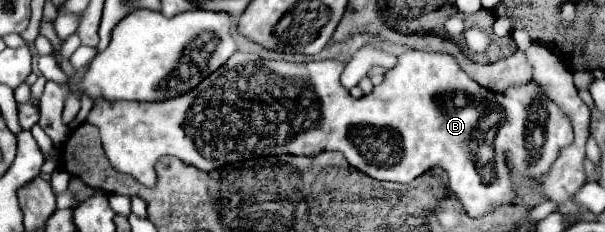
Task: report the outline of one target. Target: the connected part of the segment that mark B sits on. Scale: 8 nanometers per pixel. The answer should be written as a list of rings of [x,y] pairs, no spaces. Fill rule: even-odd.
[[[406,50],[398,56],[394,68],[390,68],[380,86],[374,92],[352,98],[350,92],[338,80],[338,68],[344,68],[340,60],[316,60],[316,62],[278,62],[266,60],[256,54],[234,52],[228,62],[206,76],[202,84],[186,92],[186,96],[174,96],[172,100],[154,102],[108,102],[96,98],[86,122],[96,124],[102,134],[102,146],[110,164],[126,174],[132,174],[140,184],[152,188],[156,184],[154,164],[160,156],[176,156],[186,164],[200,170],[214,170],[222,162],[236,162],[252,158],[254,154],[320,154],[324,150],[340,150],[348,156],[348,162],[376,180],[388,182],[412,182],[434,164],[442,166],[450,174],[450,188],[464,204],[470,216],[482,216],[492,206],[510,204],[518,190],[518,180],[536,180],[548,172],[550,164],[560,154],[562,146],[572,144],[574,132],[568,114],[550,100],[546,88],[534,80],[512,86],[504,92],[492,92],[478,86],[456,62],[454,56],[444,52]],[[456,98],[462,98],[462,106]],[[490,122],[500,122],[492,150],[482,132],[490,132]]]

